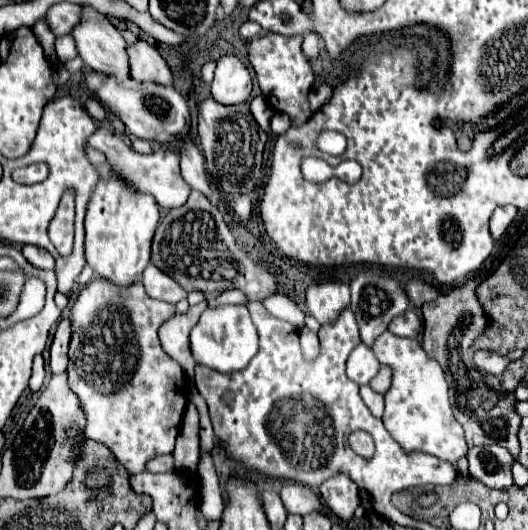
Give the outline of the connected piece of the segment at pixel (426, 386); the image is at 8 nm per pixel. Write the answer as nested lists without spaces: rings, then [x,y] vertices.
[[[390,332],[378,336],[378,342],[372,346],[380,364],[392,368],[392,388],[384,394],[386,410],[382,422],[390,436],[406,450],[422,450],[434,454],[450,464],[456,464],[460,456],[466,454],[466,438],[462,424],[454,418],[448,386],[442,368],[432,358],[426,358],[418,340],[398,338]]]

